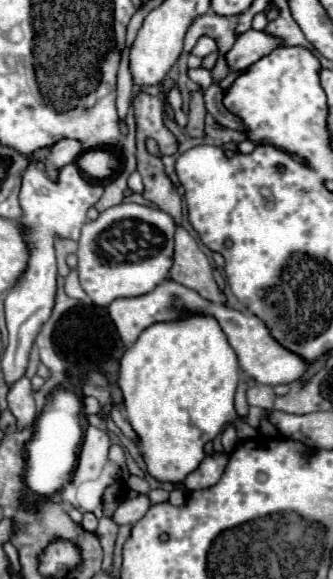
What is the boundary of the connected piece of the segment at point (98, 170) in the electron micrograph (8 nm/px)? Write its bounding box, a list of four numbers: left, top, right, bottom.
[78,149,120,179]

